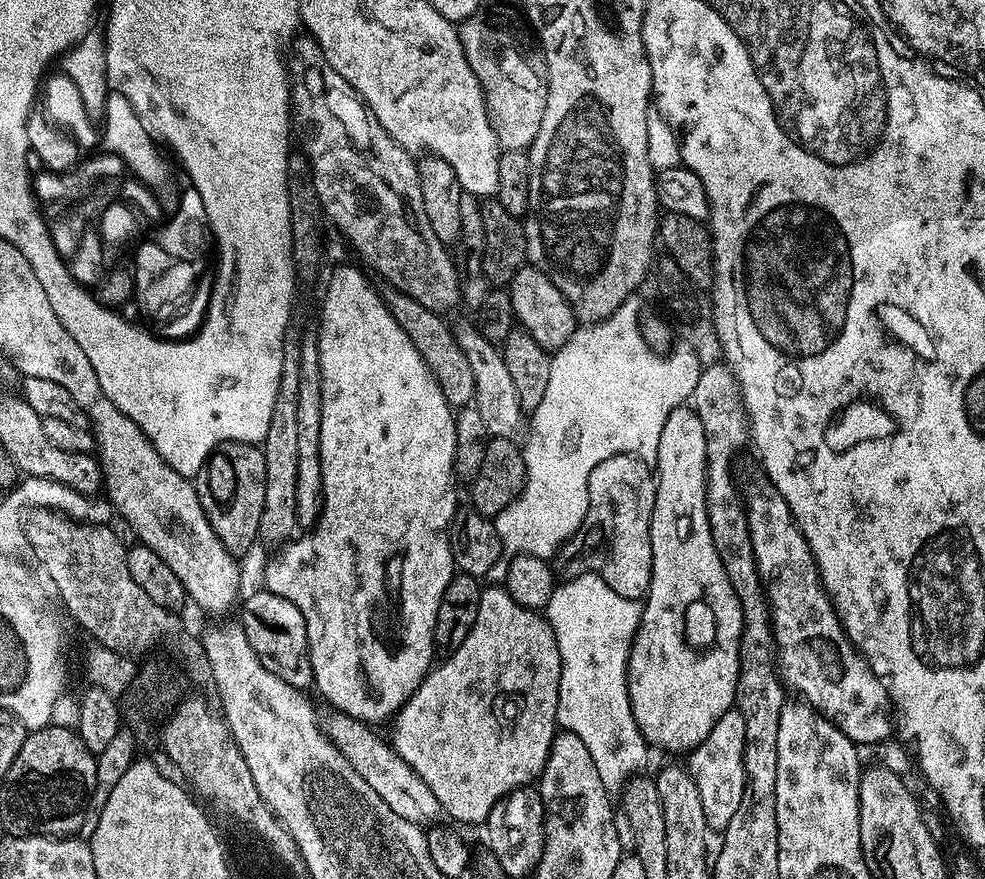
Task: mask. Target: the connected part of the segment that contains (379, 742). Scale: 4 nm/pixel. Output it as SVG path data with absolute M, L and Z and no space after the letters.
M335 710L329 711L329 716L326 715L323 717L322 720L322 727L324 733L328 735L330 738L330 742L334 742L334 746L339 750L342 754L342 758L346 758L346 762L350 762L350 766L354 766L354 770L358 770L358 774L362 774L363 780L372 787L373 790L378 793L378 798L382 798L382 802L386 802L386 806L390 806L390 810L394 810L394 814L398 814L400 818L406 818L406 822L414 822L415 824L421 826L436 826L441 823L440 816L442 817L442 809L440 803L438 802L438 798L434 798L434 790L430 790L430 786L426 786L426 782L422 782L422 778L410 767L407 762L405 762L398 753L396 753L391 743L387 739L384 740L382 737L379 736L378 733L375 732L373 725L371 723L365 722L363 720L359 720L358 718L354 718L350 714L346 714L345 712L337 712Z

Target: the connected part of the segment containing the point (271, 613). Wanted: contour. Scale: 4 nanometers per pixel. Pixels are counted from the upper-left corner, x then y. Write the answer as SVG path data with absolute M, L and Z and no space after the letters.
M267 590L252 592L243 597L239 605L238 622L246 630L246 638L250 638L250 646L254 646L254 654L278 678L282 678L290 686L301 690L313 687L312 667L308 661L308 639L306 638L306 622L302 618L302 610L294 606L286 598Z

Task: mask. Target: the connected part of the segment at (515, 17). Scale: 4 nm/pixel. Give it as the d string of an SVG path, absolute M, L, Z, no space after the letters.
M485 7L459 21L466 62L484 91L488 117L503 151L525 151L538 138L548 97L547 64L543 51L519 11Z

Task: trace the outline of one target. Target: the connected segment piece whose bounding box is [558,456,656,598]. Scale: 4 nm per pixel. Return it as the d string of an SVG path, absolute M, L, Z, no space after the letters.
M611 456L606 462L598 462L594 470L590 470L588 479L588 513L575 536L560 549L559 559L576 560L577 569L589 567L588 560L580 556L584 544L608 544L608 556L612 559L612 576L610 580L617 589L640 598L647 593L652 577L652 547L650 546L650 522L654 514L654 498L656 497L656 478L647 459L639 456Z

